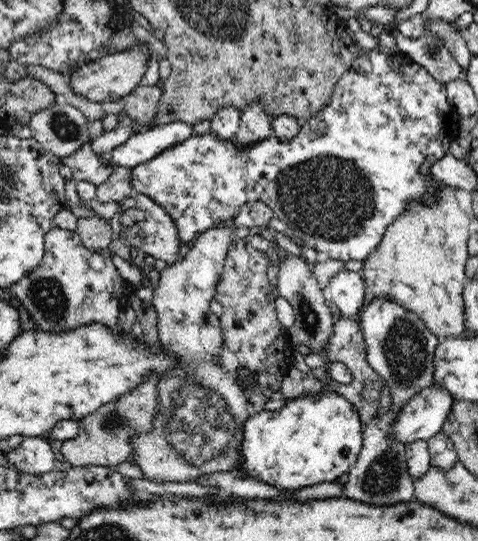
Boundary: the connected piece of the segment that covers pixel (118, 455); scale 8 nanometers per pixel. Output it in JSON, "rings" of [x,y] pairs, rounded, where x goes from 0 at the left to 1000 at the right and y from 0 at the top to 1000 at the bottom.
{"rings":[[[324,693],[310,695],[276,725],[255,732],[228,747],[218,747],[203,760],[167,776],[165,802],[153,813],[130,817],[126,837],[149,863],[245,863],[249,858],[270,854],[285,858],[287,835],[278,811],[297,804],[310,804],[322,789],[324,771],[337,758],[337,743],[331,732],[331,702]]]}

